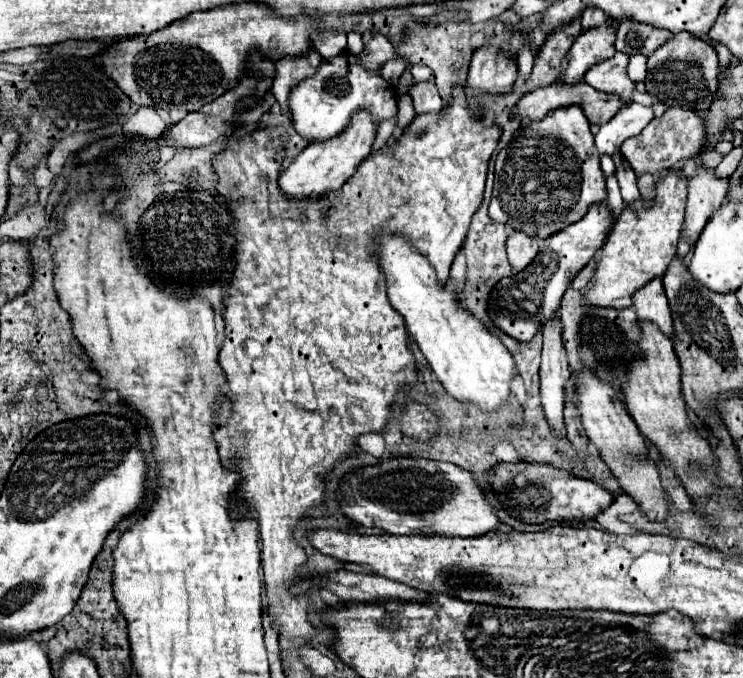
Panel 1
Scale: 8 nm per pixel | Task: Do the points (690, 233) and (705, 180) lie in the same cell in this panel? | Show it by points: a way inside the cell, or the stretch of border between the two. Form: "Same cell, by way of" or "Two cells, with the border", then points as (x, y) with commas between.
Same cell, by way of (705, 206)

